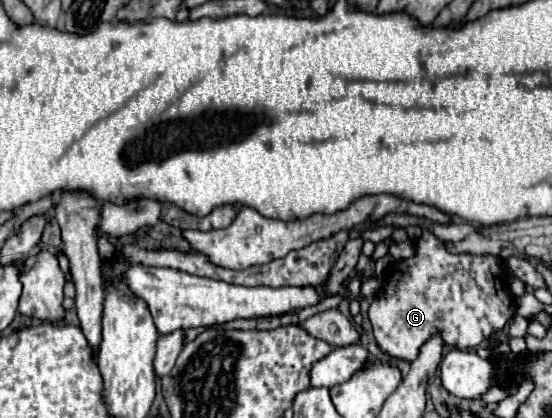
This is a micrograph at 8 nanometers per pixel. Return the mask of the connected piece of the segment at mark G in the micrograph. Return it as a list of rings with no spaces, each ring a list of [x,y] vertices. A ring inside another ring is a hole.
[[[422,230],[420,238],[414,240],[414,256],[408,260],[402,260],[392,268],[392,272],[386,278],[386,284],[382,292],[374,298],[370,304],[368,316],[374,328],[374,338],[378,346],[402,360],[416,360],[422,344],[430,340],[434,334],[440,334],[444,344],[458,348],[458,350],[472,350],[480,346],[482,342],[494,338],[504,330],[504,326],[512,320],[516,304],[508,288],[506,270],[498,256],[476,256],[476,254],[452,254],[448,248],[438,240],[430,230]]]

